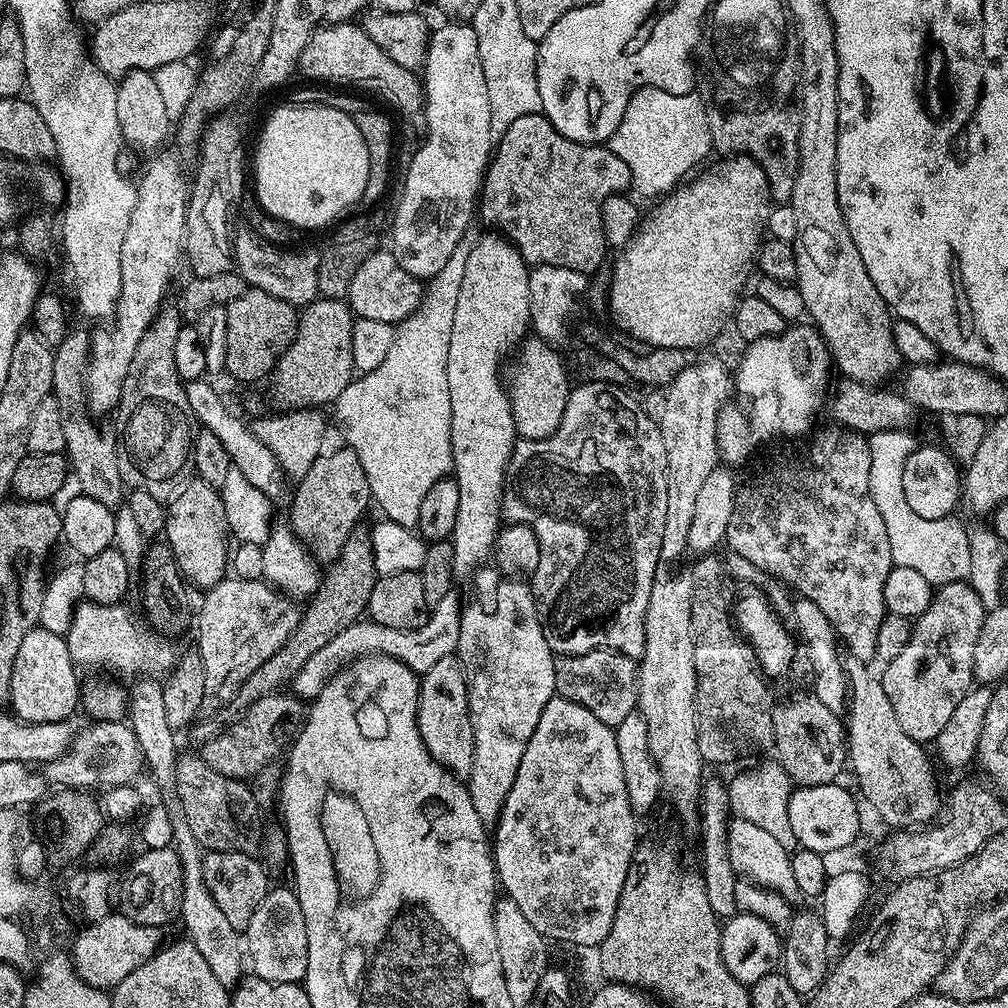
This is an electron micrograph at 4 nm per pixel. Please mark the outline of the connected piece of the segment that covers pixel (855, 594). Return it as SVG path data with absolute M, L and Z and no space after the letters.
M832 426L829 432L818 432L807 441L807 443L809 442L808 449L805 450L804 457L801 460L796 460L793 464L780 464L777 468L768 468L761 476L754 477L749 484L741 483L737 487L736 497L734 498L734 510L730 513L730 526L726 526L724 539L727 547L733 553L746 558L747 561L752 562L754 566L758 566L758 569L766 574L776 577L783 585L791 585L793 589L796 587L803 599L814 602L814 606L818 606L818 610L822 610L822 614L826 614L830 626L836 632L839 643L846 649L848 656L853 656L865 662L872 662L876 660L878 626L882 626L886 615L884 606L886 578L894 565L891 558L890 542L887 540L886 525L870 494L870 482L868 481L870 478L871 456L870 446L868 445L869 437L861 435L859 432L849 431L841 426Z

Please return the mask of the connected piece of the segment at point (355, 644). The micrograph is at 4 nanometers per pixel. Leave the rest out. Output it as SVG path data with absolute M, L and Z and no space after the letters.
M448 595L436 604L429 613L426 623L414 630L394 630L393 627L384 627L380 623L362 618L348 626L346 630L342 630L341 634L336 634L326 646L306 660L304 666L290 681L291 691L301 700L310 702L322 692L329 677L340 671L344 665L369 654L394 657L413 672L423 674L439 659L455 653L462 620L462 614L458 612L458 602L453 595Z

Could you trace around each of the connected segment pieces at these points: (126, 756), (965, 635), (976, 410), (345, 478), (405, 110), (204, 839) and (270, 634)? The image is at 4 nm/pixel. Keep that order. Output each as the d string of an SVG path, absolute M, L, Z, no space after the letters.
M96 720L90 724L89 728L81 727L77 731L67 752L43 765L43 775L53 785L60 784L56 786L64 790L96 790L92 788L99 784L104 790L123 784L131 785L136 780L135 776L145 767L143 752L134 730L120 720Z
M956 581L937 587L933 591L930 606L926 606L926 610L915 617L912 633L902 654L883 665L882 679L886 698L890 698L890 706L894 706L898 723L902 725L902 730L906 730L906 734L910 734L910 738L934 742L945 730L946 722L957 709L958 702L973 689L974 646L978 646L978 634L982 630L985 615L986 609L969 583Z
M937 362L934 364L913 364L904 376L902 395L921 413L934 412L937 417L944 414L976 414L981 415L982 408L988 408L996 400L996 390L1000 386L997 377L983 368L971 368L969 364L955 362Z
M339 446L333 452L325 451L312 463L310 470L306 470L299 477L300 485L292 496L292 520L290 527L299 540L303 540L308 546L308 551L316 557L321 565L327 566L338 558L342 546L346 546L346 538L361 523L360 520L372 500L372 491L366 482L366 470L362 470L362 462L358 462L358 454L347 446Z
M359 23L325 24L317 28L306 50L302 50L298 68L312 80L333 80L336 84L353 84L351 87L356 90L365 88L366 91L381 96L389 104L387 105L389 109L400 108L401 114L408 116L404 118L419 117L424 111L424 89L421 77L413 69L398 66L398 62L394 62L394 58L390 58L390 54L386 54L386 50L382 50L382 46L378 46L378 42L374 42L374 38L370 38Z
M181 755L176 762L179 797L188 823L200 846L207 851L255 855L262 846L264 829L253 792L245 781L210 769L199 756Z
M225 578L219 580L215 586L207 589L203 593L204 601L200 604L200 645L198 651L202 658L202 666L206 674L206 697L220 700L219 702L227 702L232 699L235 692L240 689L242 682L246 682L246 678L250 678L250 674L254 674L254 670L258 670L258 666L262 666L262 662L266 662L266 658L270 658L270 654L274 654L280 649L284 643L290 638L290 634L298 626L300 621L301 605L293 597L284 595L279 588L273 588L271 584L264 580L242 580L239 578Z

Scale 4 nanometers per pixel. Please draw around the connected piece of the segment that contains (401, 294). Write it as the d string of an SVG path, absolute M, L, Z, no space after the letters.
M378 248L365 255L354 278L351 279L350 290L346 302L355 317L368 320L380 320L390 325L400 323L410 313L416 312L423 296L423 283L416 276L401 268L397 258L388 248Z

